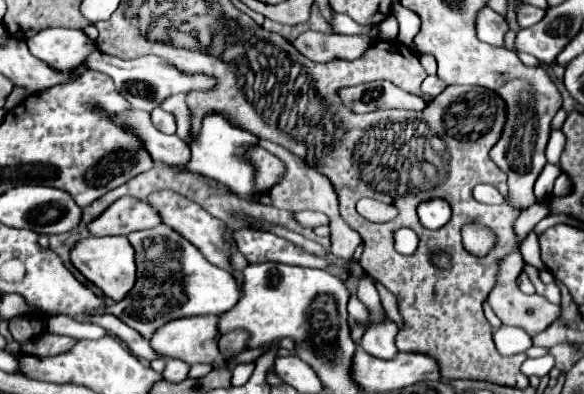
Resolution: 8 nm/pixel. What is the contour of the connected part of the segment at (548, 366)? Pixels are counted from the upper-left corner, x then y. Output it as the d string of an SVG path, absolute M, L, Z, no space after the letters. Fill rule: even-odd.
M545 355L545 357L539 357L539 359L527 359L521 367L521 371L531 377L531 375L537 375L537 377L543 377L547 375L551 369L555 367L555 361L553 361L553 355Z

